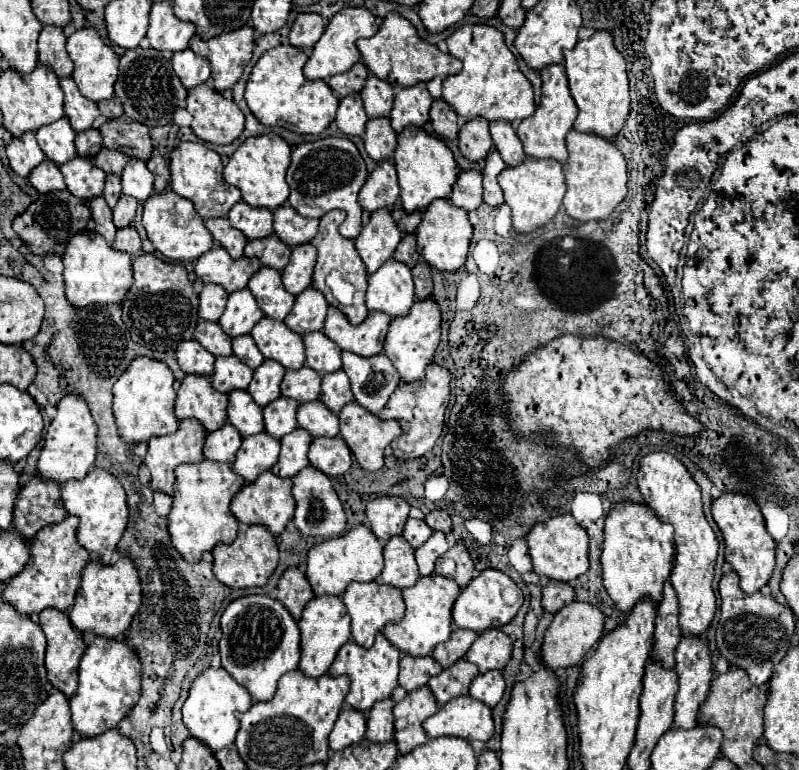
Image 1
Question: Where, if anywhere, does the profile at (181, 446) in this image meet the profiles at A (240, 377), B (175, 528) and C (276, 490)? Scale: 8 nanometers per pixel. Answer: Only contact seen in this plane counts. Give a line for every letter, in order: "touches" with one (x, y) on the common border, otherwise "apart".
A: apart
B: touches (175, 469)
C: apart

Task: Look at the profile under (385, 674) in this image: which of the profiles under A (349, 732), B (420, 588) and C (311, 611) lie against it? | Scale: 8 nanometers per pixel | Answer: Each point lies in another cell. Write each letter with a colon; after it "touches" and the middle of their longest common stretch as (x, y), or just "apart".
A: touches (354, 709)
B: touches (391, 643)
C: touches (336, 655)

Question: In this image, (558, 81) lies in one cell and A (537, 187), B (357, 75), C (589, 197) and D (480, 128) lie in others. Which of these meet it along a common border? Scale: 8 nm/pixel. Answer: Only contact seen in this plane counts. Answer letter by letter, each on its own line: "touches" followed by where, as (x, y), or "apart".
A: touches (544, 158)
B: apart
C: touches (566, 145)
D: apart

